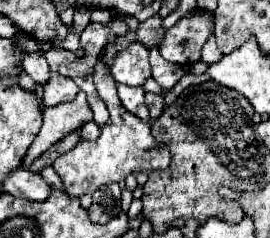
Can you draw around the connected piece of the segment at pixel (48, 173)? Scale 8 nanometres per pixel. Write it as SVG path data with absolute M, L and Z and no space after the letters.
M52 166L45 167L40 175L47 181L47 183L54 189L58 189L65 192L64 186L58 174L55 172Z

